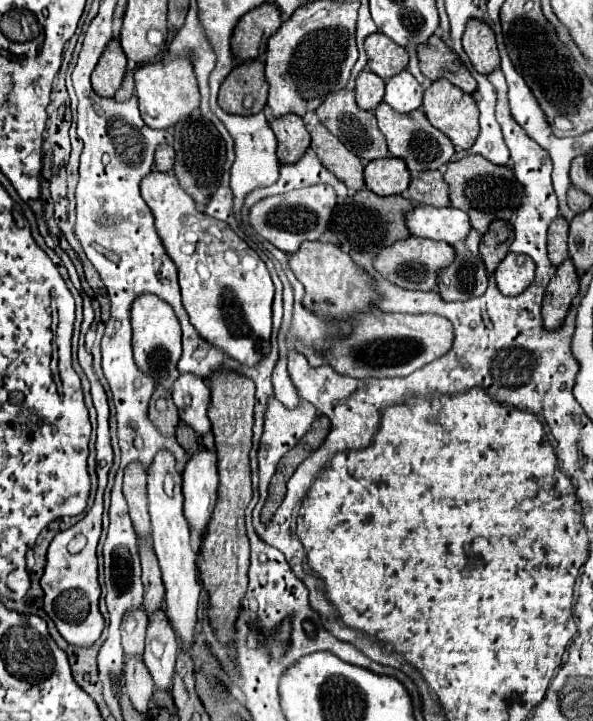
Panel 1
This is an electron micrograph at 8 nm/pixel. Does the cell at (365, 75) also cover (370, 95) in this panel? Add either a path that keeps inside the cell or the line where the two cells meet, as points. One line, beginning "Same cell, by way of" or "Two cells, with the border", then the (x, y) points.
Same cell, by way of (364, 87)

